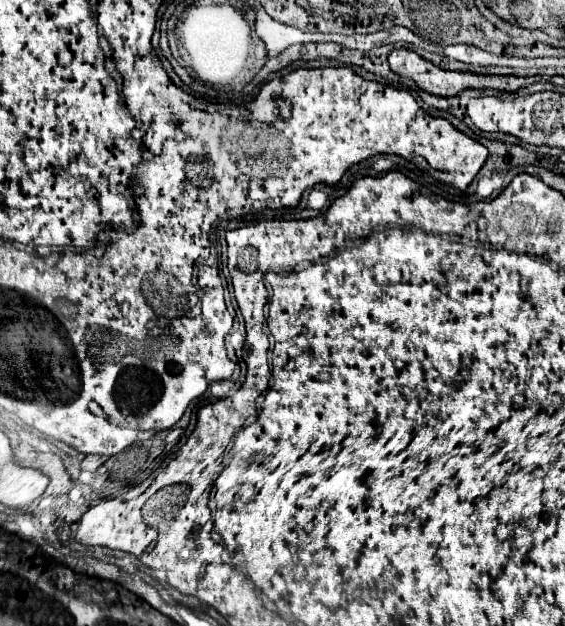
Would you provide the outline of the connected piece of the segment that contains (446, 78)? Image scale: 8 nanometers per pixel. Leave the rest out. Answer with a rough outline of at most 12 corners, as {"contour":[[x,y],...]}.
{"contour":[[395,49],[391,71],[419,89],[453,97],[465,89],[515,93],[545,77],[443,71],[415,51]]}

